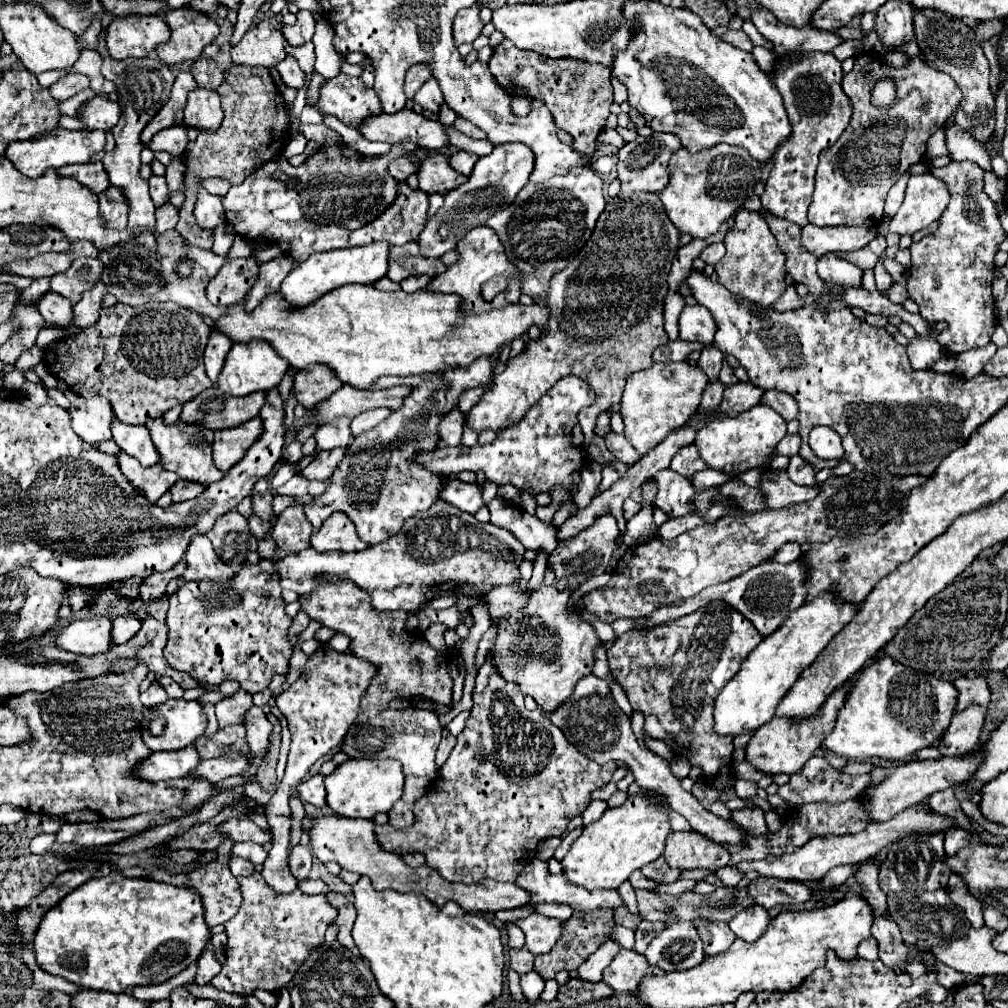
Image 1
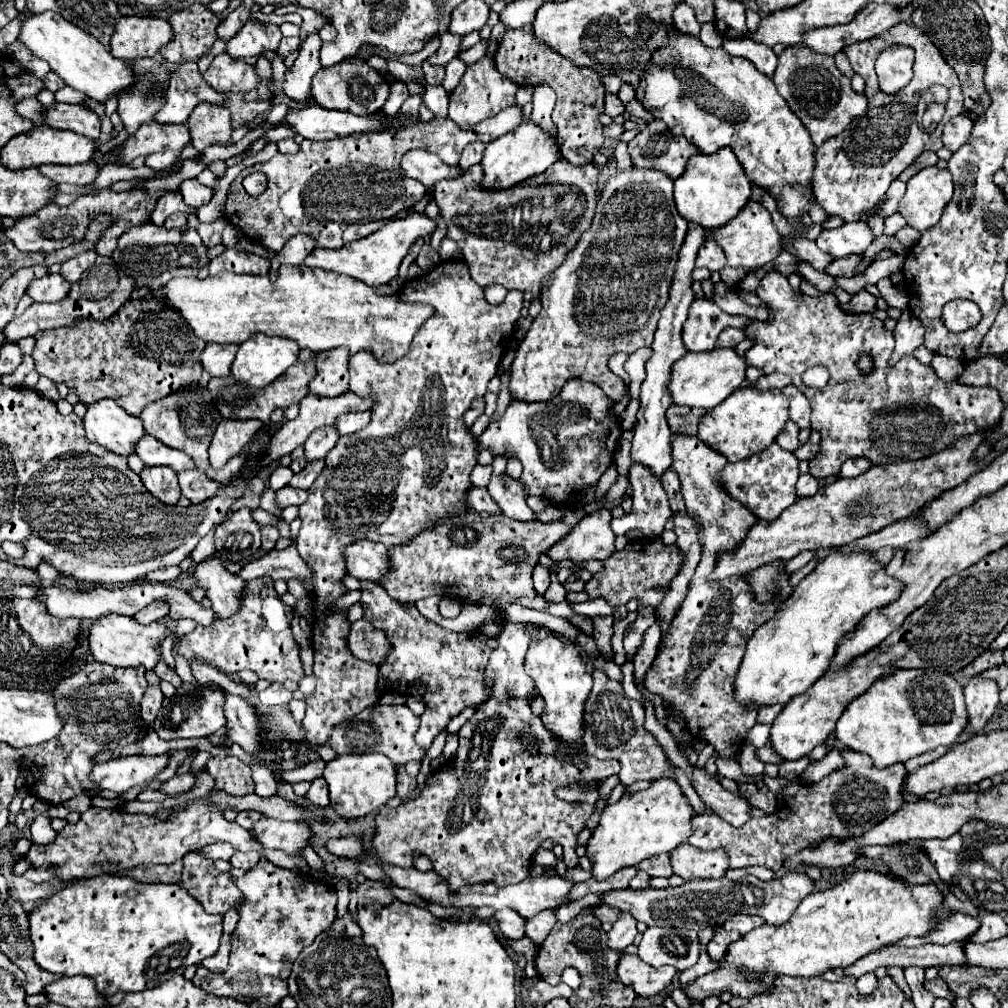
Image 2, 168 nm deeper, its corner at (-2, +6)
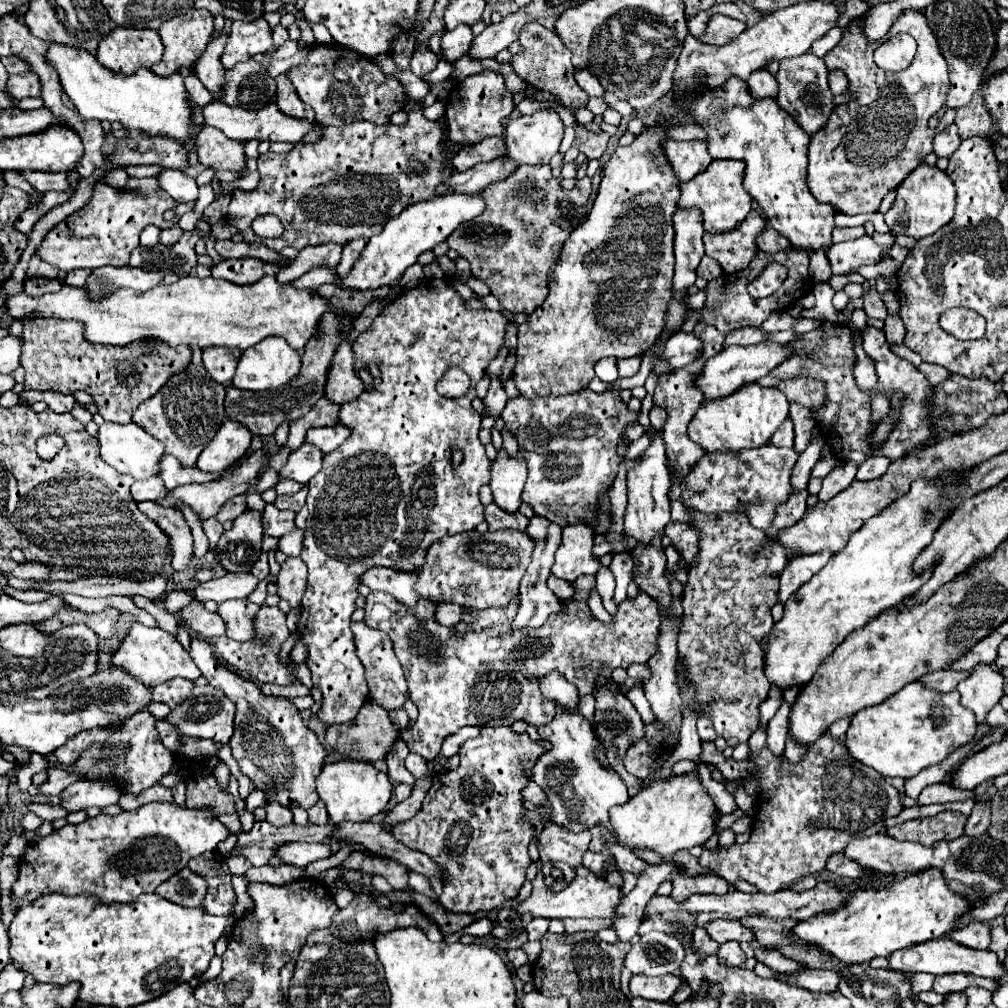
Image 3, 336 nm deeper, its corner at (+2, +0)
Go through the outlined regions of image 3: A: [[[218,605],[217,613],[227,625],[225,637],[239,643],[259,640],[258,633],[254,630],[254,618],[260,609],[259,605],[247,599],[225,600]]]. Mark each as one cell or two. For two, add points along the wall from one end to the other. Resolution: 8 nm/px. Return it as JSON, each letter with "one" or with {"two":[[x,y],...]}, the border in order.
{"A":"one"}

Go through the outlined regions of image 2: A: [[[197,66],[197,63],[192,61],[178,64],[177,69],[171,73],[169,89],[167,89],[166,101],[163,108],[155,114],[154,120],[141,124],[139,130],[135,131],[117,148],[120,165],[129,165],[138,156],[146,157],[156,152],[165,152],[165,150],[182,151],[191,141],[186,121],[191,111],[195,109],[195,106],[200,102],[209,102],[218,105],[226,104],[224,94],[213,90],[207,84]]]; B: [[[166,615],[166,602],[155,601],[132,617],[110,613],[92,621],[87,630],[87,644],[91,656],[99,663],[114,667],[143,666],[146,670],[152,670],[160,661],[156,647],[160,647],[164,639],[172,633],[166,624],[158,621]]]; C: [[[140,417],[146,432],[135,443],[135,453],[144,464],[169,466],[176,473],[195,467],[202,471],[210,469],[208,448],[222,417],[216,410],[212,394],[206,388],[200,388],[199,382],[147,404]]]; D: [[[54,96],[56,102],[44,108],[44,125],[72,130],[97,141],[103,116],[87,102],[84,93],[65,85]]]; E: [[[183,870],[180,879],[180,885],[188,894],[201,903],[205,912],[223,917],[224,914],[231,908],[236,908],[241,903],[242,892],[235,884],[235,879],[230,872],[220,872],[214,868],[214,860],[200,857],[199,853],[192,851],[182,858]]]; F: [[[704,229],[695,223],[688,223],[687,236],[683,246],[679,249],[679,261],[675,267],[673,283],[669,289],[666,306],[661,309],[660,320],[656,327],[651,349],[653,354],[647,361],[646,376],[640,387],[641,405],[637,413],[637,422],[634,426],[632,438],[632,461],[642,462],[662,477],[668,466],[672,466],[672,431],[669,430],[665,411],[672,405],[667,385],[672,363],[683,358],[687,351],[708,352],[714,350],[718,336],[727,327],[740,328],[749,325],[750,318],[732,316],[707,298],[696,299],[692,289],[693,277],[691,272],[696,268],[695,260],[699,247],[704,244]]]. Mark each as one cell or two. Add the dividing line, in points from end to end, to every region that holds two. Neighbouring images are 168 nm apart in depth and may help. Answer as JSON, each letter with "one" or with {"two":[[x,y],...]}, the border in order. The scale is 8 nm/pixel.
{"A":{"two":[[154,121],[160,123],[185,123]]},"B":{"two":[[131,617],[143,625],[151,621],[157,621]]},"C":{"two":[[146,432],[166,445],[183,451],[196,466]]},"D":{"two":[[86,101],[77,103],[56,102]]},"E":"one","F":{"two":[[696,299],[690,304],[687,310],[687,317],[681,328],[682,343],[687,350]]}}

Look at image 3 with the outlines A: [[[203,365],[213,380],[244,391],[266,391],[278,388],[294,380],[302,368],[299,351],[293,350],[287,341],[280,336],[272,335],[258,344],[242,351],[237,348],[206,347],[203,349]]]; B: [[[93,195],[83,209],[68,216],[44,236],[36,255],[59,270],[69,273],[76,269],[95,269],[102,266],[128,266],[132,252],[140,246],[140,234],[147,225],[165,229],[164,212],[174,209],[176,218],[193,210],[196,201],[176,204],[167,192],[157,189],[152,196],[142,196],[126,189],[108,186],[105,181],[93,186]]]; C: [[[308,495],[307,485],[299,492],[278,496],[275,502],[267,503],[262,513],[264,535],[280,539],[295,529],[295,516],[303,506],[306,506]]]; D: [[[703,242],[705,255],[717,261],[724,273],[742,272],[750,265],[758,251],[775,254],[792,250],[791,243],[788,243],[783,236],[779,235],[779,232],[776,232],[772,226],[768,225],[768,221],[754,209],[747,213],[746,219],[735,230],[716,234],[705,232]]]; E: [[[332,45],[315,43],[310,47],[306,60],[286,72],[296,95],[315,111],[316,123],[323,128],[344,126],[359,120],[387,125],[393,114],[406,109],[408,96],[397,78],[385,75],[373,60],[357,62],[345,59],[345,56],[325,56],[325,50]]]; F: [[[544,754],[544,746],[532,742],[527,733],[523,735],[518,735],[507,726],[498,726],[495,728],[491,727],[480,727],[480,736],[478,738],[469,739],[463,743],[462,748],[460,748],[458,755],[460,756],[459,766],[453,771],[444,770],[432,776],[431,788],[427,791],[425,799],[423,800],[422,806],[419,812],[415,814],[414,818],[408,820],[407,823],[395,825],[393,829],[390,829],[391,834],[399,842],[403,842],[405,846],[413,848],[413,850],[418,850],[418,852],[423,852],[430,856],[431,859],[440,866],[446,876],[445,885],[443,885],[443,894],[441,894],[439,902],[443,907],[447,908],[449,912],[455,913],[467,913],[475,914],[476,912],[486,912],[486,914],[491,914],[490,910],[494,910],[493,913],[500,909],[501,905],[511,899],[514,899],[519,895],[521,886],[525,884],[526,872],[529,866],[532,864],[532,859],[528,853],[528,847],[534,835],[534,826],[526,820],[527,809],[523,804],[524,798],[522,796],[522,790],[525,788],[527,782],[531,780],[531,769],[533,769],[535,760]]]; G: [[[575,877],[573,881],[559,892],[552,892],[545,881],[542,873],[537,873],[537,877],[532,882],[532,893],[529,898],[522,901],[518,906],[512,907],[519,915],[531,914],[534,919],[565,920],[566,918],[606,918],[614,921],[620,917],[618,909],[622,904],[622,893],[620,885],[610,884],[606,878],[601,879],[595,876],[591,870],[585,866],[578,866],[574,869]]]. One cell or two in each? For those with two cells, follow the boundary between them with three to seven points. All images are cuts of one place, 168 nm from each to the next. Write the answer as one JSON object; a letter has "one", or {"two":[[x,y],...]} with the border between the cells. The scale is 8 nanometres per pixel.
{"A":{"two":[[242,351],[236,367],[231,383]]},"B":"one","C":{"two":[[272,504],[279,510],[292,510],[296,512]]},"D":{"two":[[768,225],[755,237],[755,246],[758,250]]},"E":"one","F":"one","G":"one"}

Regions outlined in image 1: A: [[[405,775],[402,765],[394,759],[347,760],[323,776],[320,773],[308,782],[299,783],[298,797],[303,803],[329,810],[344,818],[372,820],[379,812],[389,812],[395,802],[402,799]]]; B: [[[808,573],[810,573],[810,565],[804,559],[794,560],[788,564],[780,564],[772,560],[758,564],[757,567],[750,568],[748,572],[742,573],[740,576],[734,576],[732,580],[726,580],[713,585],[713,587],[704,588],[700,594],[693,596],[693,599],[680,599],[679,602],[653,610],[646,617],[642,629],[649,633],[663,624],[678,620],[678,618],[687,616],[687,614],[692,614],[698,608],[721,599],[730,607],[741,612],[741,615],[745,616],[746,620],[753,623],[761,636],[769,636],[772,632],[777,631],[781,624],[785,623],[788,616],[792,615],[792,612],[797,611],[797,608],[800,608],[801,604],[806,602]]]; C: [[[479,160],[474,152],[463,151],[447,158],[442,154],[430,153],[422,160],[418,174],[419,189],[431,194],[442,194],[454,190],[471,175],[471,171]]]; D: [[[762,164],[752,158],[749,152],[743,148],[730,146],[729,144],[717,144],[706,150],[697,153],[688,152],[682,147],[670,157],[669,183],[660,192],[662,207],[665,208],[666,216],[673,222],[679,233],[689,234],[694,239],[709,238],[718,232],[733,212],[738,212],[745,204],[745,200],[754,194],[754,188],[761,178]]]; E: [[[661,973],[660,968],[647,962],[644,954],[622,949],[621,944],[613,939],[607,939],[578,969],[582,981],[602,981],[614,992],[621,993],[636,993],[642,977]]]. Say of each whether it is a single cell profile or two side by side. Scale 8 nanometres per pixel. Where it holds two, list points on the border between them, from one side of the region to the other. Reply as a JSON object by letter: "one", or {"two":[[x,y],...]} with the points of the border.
{"A":{"two":[[324,776],[323,784],[327,809]]},"B":"one","C":{"two":[[448,158],[448,163],[456,171],[468,176]]},"D":"one","E":{"two":[[621,948],[602,970],[602,980]]}}

